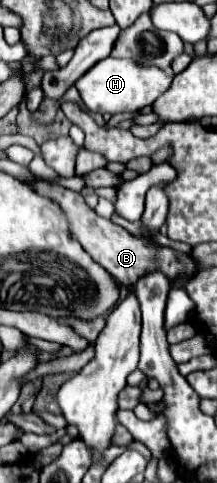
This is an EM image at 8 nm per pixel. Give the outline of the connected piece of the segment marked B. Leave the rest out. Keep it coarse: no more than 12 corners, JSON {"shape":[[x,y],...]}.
{"shape":[[25,181],[61,207],[71,235],[121,285],[161,269],[193,273],[185,253],[99,217],[81,193]]}

